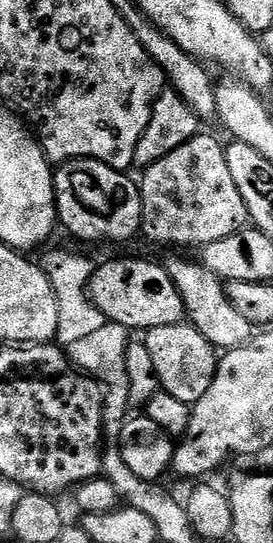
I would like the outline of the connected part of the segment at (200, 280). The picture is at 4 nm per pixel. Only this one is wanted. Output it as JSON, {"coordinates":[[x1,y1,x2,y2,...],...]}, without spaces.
{"coordinates":[[196,260,168,262,169,278,179,291,185,304,188,324,195,326,199,335,207,339,218,351,228,351,245,345,255,335,255,327,239,315,226,293,226,282,216,277]]}

